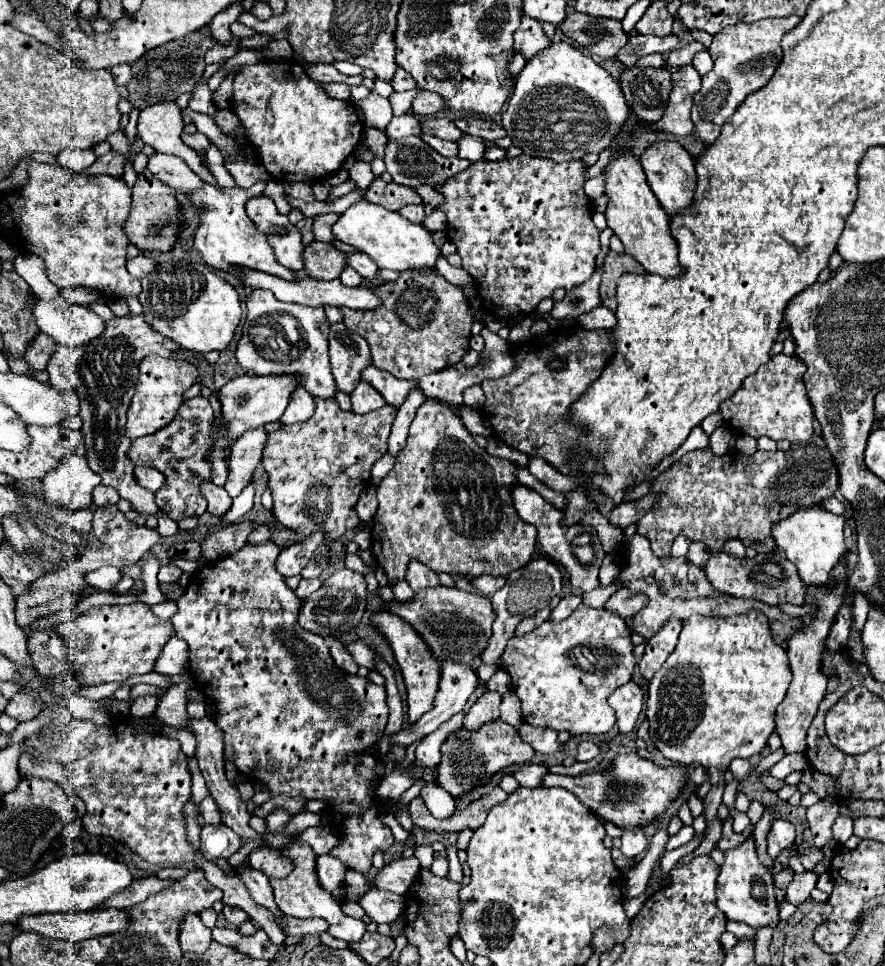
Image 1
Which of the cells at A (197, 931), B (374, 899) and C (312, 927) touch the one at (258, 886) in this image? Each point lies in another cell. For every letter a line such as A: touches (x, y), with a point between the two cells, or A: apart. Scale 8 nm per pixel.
A: apart
B: apart
C: touches (283, 922)

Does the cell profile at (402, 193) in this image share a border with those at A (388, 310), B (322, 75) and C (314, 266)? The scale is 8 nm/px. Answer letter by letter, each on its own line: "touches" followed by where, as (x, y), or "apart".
A: apart
B: apart
C: apart

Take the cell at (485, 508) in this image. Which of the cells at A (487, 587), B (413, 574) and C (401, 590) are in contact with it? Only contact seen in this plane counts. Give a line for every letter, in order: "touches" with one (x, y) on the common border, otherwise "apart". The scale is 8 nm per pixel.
A: touches (488, 575)
B: touches (422, 563)
C: touches (398, 580)

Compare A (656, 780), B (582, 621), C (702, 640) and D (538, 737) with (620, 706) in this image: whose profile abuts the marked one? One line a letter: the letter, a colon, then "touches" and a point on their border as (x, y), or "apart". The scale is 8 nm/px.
A: apart
B: touches (610, 695)
C: touches (644, 697)
D: apart

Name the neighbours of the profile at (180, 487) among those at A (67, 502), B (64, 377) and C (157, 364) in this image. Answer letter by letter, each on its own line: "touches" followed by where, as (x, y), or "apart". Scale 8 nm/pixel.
A: apart
B: touches (129, 455)
C: touches (161, 427)

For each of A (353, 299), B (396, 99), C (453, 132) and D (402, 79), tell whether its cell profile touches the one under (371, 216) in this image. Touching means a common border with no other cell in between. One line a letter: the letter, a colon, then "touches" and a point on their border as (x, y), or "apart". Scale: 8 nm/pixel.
A: apart
B: apart
C: apart
D: apart

